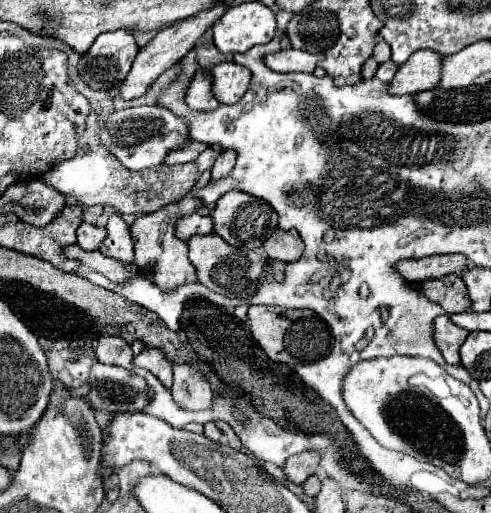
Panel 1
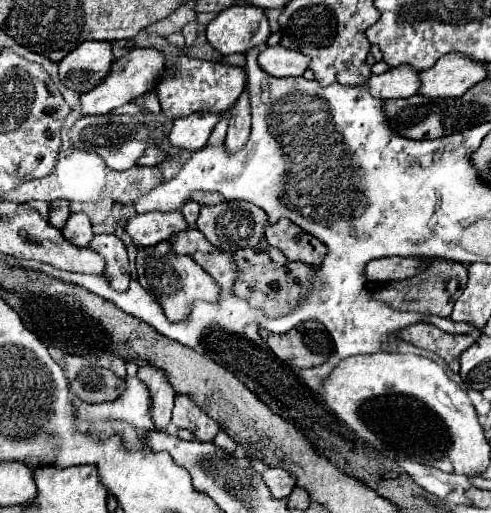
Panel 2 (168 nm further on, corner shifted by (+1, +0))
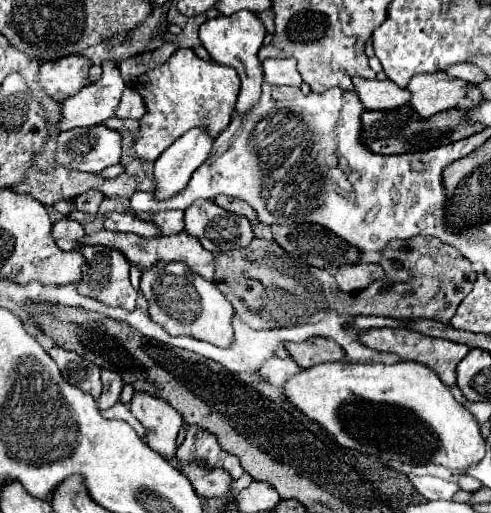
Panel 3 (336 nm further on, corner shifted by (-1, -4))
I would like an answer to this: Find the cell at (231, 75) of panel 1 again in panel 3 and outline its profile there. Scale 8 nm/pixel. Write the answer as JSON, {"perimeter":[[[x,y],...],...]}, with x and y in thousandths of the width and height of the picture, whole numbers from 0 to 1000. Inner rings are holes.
{"perimeter":[[[365,94],[348,113],[316,133],[303,133],[287,148],[275,152],[271,172],[287,183],[295,199],[295,226],[283,234],[283,261],[267,285],[267,296],[275,308],[295,316],[316,316],[332,292],[340,292],[365,265],[373,265],[389,250],[413,250],[430,269],[442,269],[470,238],[470,222],[479,214],[483,183],[487,183],[487,148],[483,136],[458,125],[409,117],[389,94]]]}

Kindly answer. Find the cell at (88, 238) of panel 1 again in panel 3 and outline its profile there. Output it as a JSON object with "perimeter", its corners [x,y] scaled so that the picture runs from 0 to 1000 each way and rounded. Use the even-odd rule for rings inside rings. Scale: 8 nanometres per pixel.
{"perimeter":[[[124,425],[108,437],[104,460],[128,487],[153,487],[153,468],[169,464],[173,448],[161,433],[153,433],[145,425]]]}

